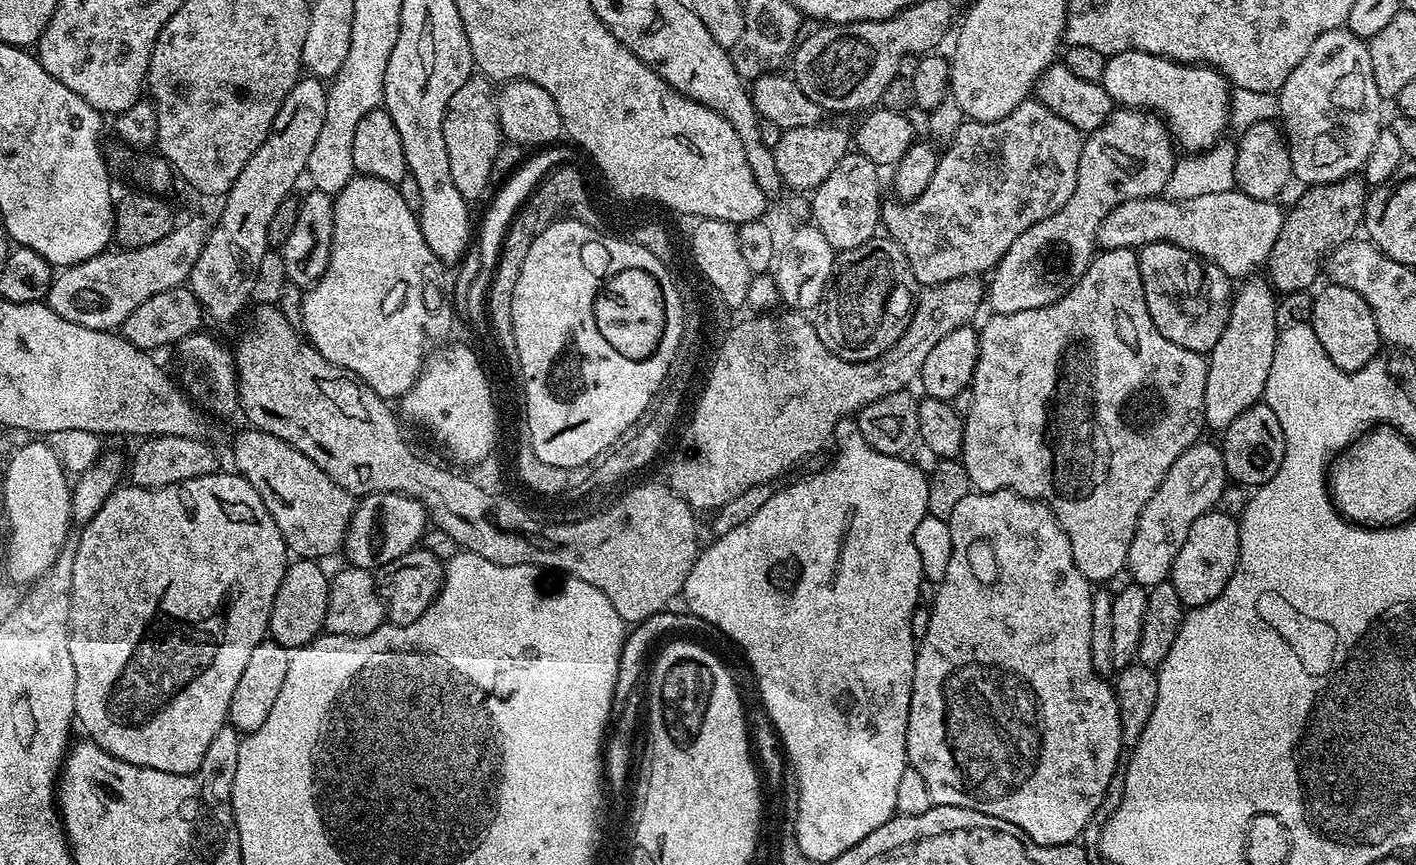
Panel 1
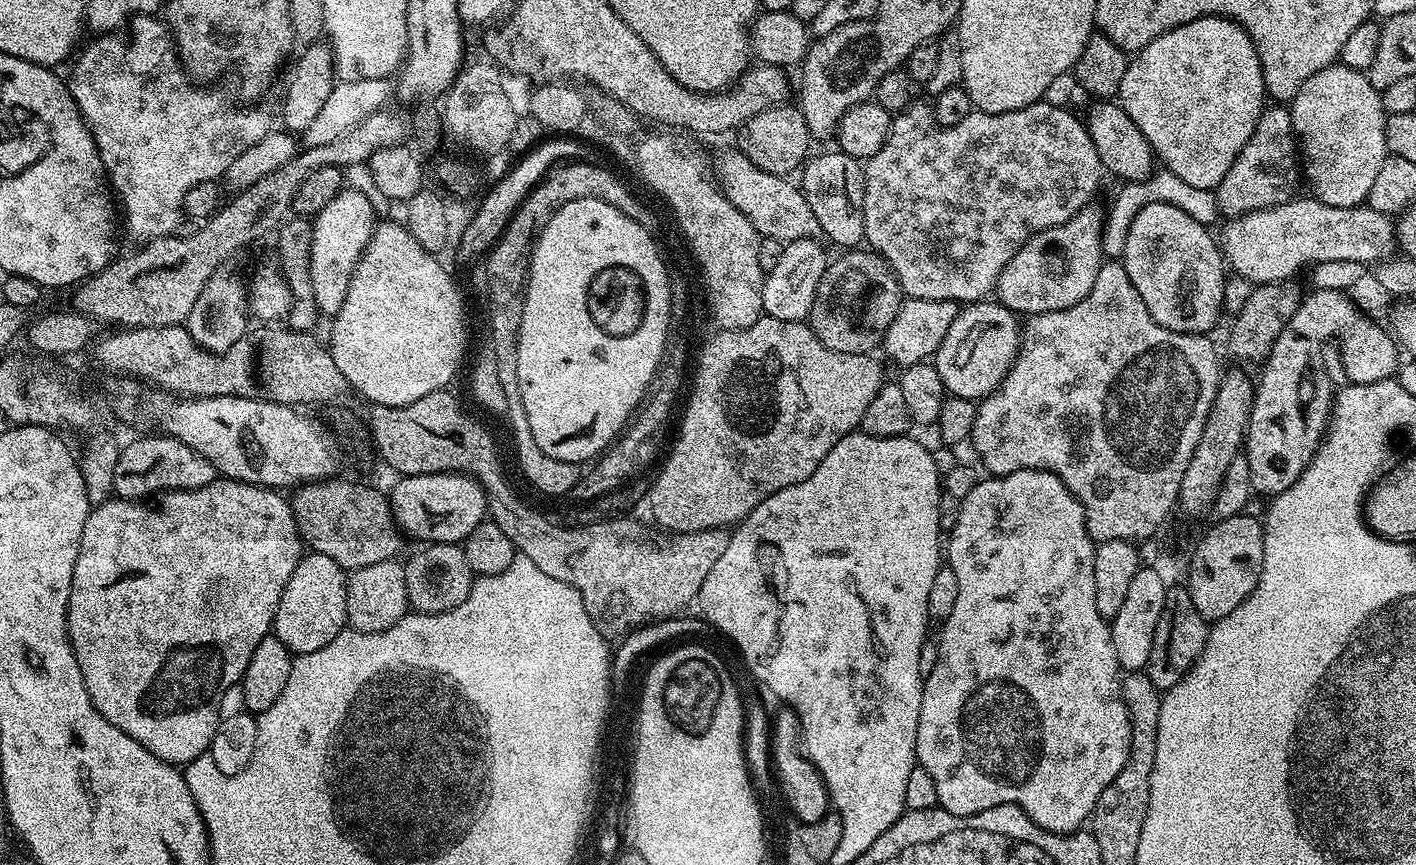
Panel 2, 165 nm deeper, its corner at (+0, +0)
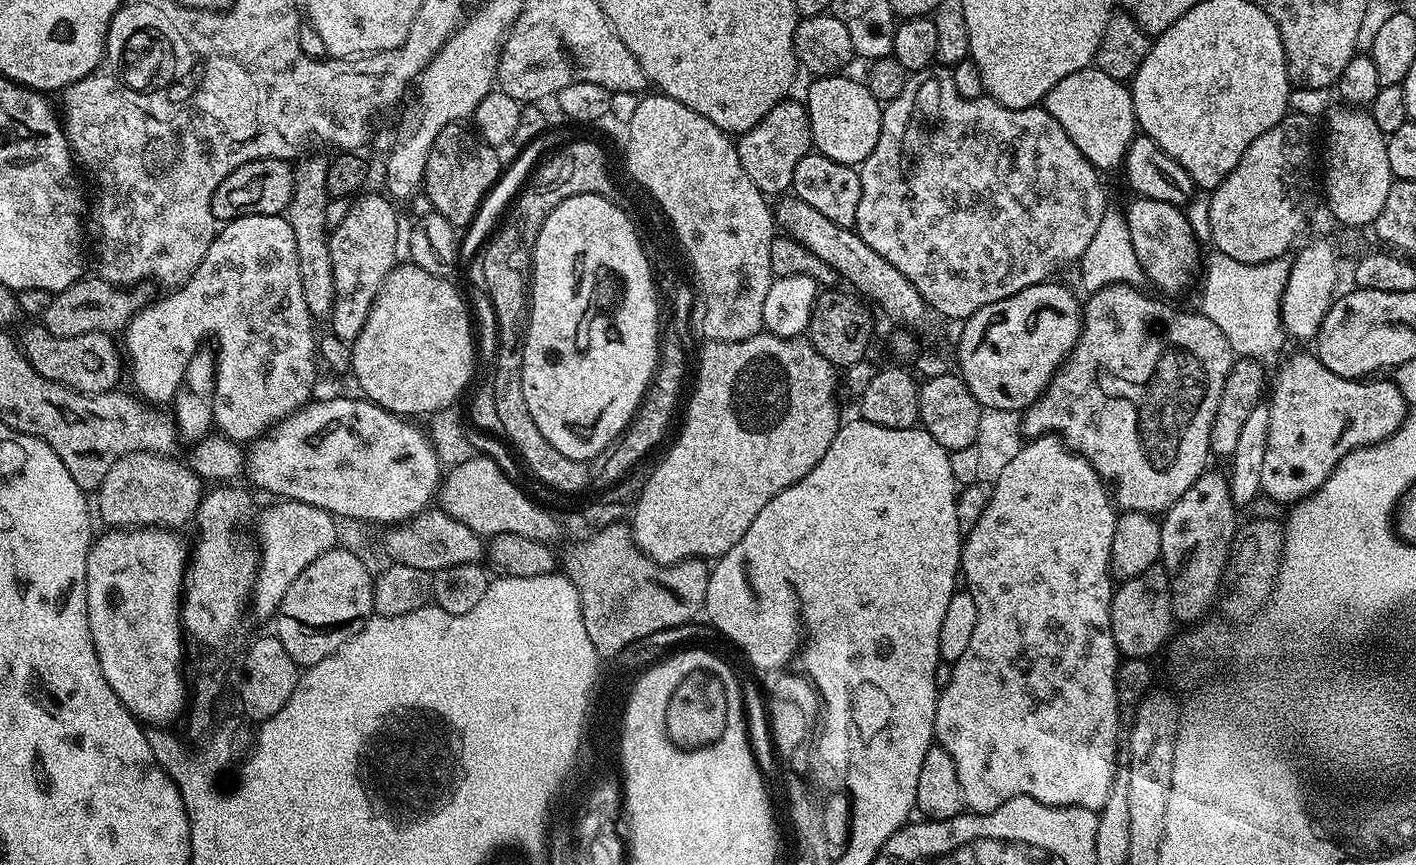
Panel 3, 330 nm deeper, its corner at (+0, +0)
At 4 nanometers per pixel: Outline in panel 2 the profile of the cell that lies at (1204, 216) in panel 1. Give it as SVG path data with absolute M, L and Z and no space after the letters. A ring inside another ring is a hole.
M1293 198L1273 208L1263 208L1245 216L1234 216L1227 221L1222 236L1222 255L1227 267L1248 284L1277 284L1280 280L1291 281L1295 272L1304 267L1322 262L1335 262L1345 259L1346 262L1360 262L1367 266L1387 260L1397 251L1396 230L1393 221L1378 210L1361 206L1358 208L1335 208L1326 206L1315 198L1300 200Z

